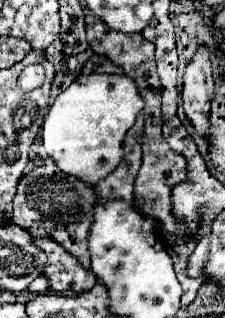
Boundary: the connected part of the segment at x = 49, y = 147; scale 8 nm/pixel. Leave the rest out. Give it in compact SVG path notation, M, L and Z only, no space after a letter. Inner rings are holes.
M93 73L75 79L57 95L43 121L43 145L63 173L83 179L89 187L105 179L123 159L121 143L143 109L137 85L126 75Z

